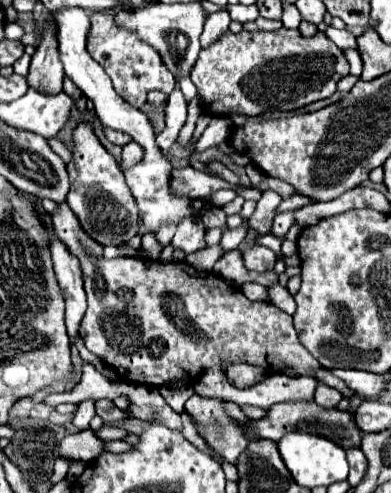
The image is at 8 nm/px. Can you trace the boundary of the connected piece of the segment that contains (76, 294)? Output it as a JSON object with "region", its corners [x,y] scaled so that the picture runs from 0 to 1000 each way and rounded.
{"region":[[[110,436],[110,448],[120,452],[120,465],[130,473],[130,513],[136,513],[136,538],[141,558],[151,570],[151,582],[161,590],[171,627],[166,627],[166,655],[171,655],[171,680],[182,684],[182,700],[202,688],[202,659],[223,627],[223,602],[212,590],[212,566],[202,529],[171,509],[171,501],[146,485],[141,465],[130,456],[130,436]]]}

